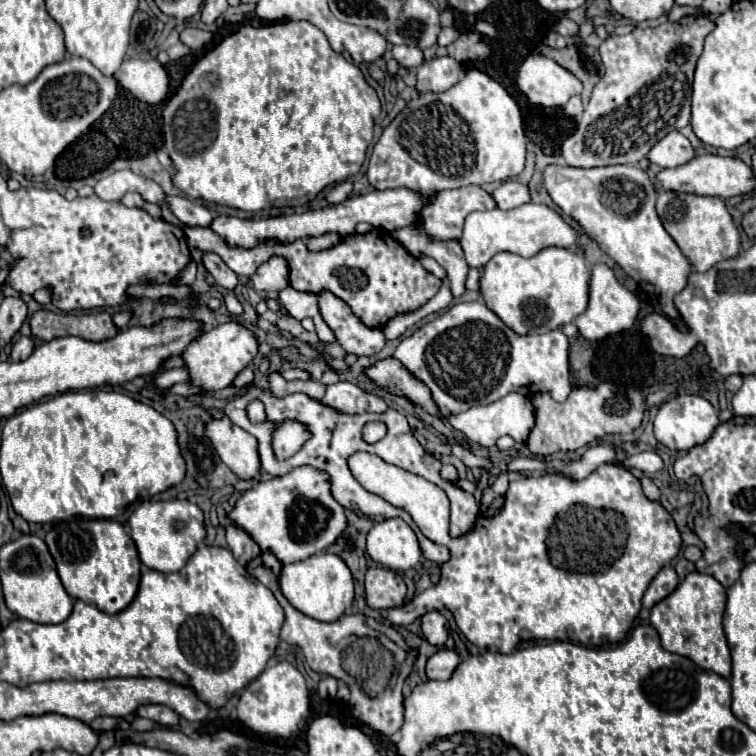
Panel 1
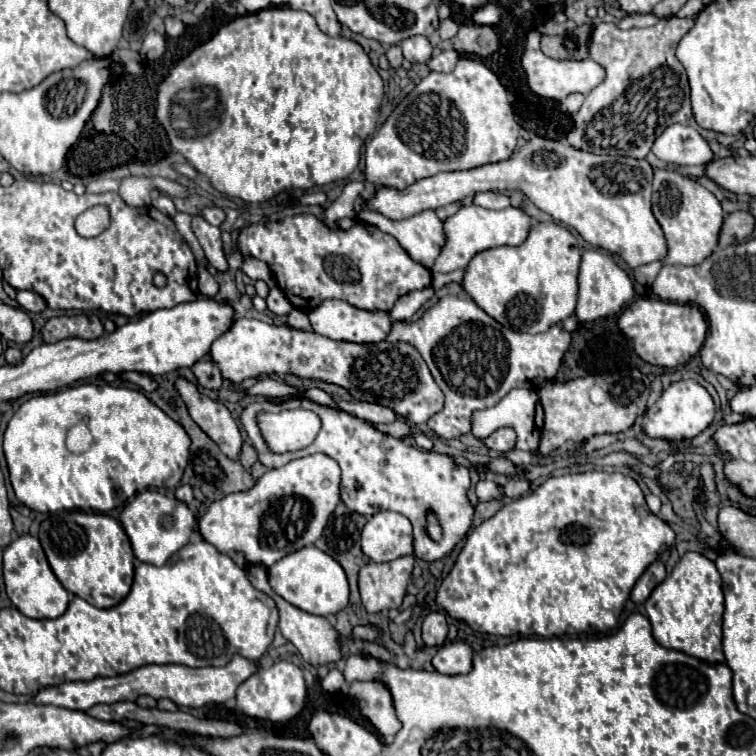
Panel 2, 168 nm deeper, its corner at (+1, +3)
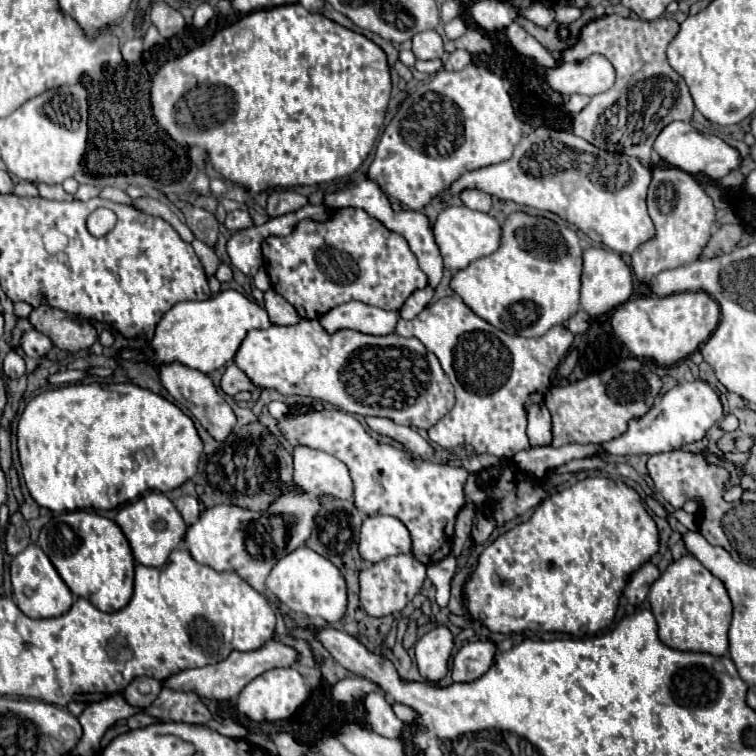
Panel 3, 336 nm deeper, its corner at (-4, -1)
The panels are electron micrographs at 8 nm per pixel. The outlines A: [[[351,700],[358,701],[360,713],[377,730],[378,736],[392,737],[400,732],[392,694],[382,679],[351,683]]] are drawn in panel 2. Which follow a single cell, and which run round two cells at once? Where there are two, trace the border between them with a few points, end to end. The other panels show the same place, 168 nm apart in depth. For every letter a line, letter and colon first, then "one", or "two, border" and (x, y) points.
A: one

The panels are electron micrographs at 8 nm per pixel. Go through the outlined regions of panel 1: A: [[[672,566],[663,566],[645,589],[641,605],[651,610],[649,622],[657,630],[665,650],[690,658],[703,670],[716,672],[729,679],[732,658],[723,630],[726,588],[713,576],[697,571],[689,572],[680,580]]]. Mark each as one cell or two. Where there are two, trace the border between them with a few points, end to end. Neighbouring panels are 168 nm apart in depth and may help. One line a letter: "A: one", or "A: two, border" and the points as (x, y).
A: two, border (680, 580), (666, 596), (649, 608)

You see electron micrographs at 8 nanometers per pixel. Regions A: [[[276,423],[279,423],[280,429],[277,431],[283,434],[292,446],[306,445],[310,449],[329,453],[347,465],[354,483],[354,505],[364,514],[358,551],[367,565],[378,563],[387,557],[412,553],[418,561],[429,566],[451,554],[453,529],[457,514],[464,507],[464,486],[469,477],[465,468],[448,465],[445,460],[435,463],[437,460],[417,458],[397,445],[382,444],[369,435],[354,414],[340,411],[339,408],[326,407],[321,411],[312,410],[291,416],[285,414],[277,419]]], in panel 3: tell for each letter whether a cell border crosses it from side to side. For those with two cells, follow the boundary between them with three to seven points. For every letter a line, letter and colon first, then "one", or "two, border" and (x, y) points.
A: two, border (364, 516), (376, 514), (394, 516), (408, 531), (412, 552)

